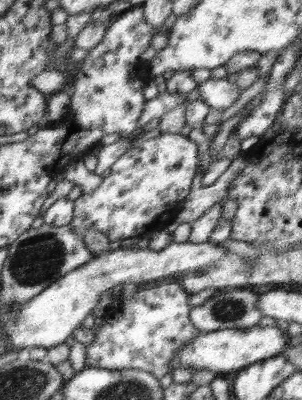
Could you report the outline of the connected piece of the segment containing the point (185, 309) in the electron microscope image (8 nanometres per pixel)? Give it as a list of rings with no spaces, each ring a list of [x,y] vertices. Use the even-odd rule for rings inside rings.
[[[166,279],[162,285],[150,289],[138,290],[130,300],[119,302],[119,309],[111,309],[111,317],[103,317],[95,322],[94,330],[97,330],[95,341],[86,347],[86,367],[105,369],[133,368],[147,370],[154,373],[155,377],[163,377],[171,373],[170,361],[174,355],[191,340],[194,340],[202,332],[190,320],[191,294],[182,288],[174,279]]]

